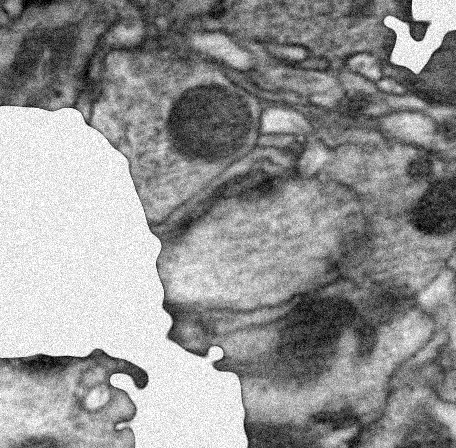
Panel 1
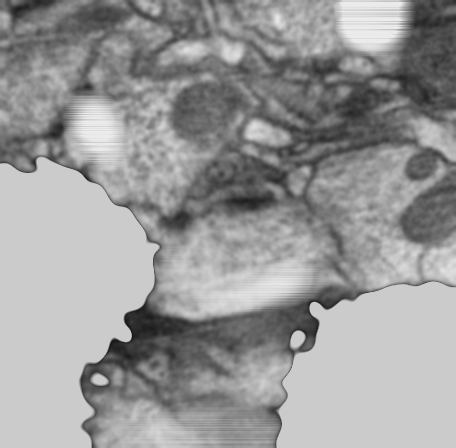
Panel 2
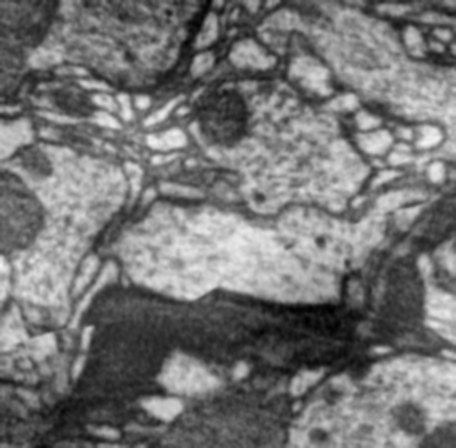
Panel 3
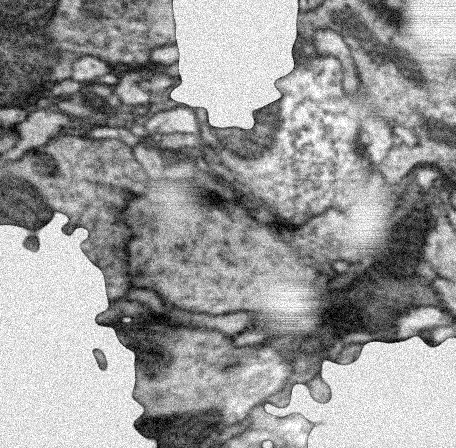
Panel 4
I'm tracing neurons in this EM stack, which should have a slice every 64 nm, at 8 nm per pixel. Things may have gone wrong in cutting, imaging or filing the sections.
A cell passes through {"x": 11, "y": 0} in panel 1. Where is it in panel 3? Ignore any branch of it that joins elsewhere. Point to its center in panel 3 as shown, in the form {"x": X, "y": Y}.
{"x": 413, "y": 38}

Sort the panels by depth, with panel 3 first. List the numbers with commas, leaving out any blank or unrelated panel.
3, 2, 4, 1

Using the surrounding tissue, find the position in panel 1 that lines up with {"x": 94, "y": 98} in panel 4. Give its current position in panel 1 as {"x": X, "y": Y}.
{"x": 363, "y": 97}

